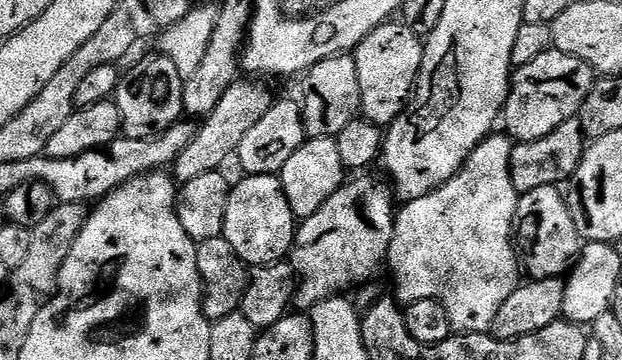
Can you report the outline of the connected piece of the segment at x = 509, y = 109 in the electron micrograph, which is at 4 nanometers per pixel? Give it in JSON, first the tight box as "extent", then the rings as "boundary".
{"extent":[501,49,596,143],"boundary":[[[554,49],[541,53],[541,57],[533,57],[529,65],[514,68],[511,92],[507,95],[507,104],[501,116],[502,126],[507,126],[506,134],[512,140],[528,143],[553,133],[553,129],[582,112],[583,102],[596,78],[596,72],[585,61]]]}

